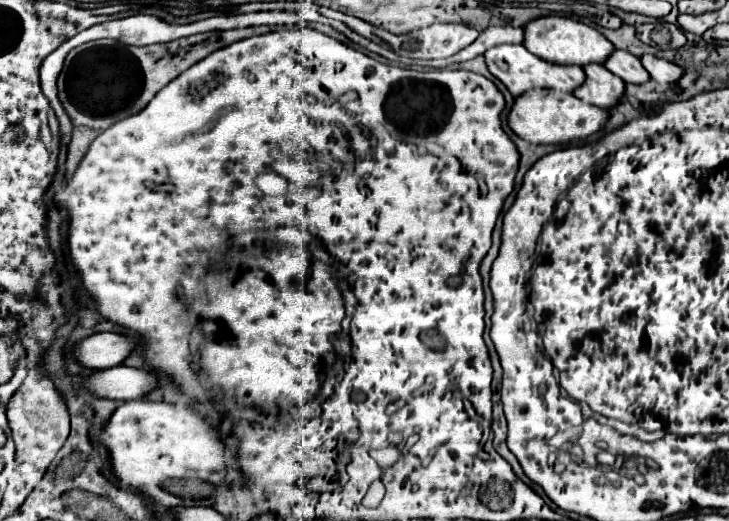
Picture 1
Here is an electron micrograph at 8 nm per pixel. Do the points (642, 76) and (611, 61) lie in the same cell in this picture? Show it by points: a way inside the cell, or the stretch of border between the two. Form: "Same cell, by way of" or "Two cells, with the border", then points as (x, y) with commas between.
Same cell, by way of (625, 74)

